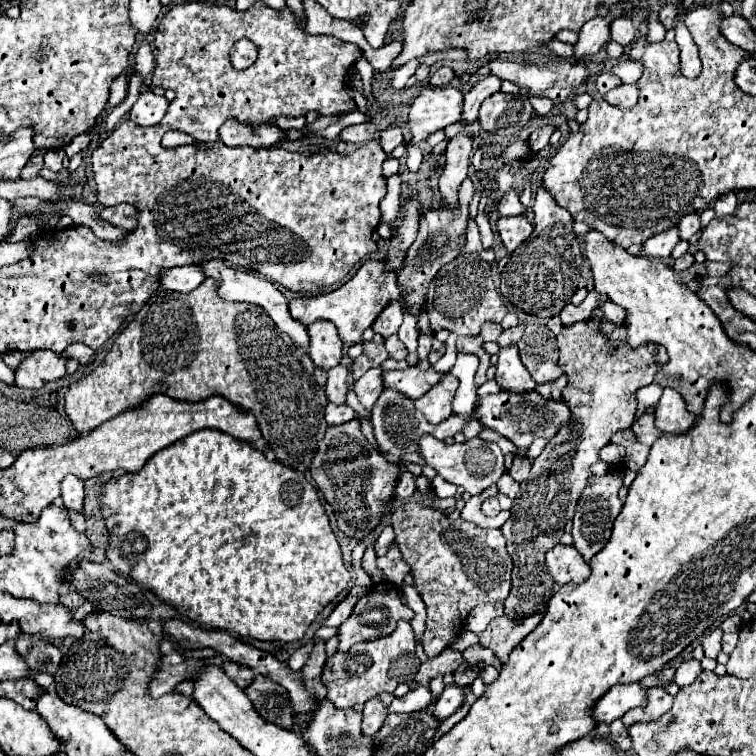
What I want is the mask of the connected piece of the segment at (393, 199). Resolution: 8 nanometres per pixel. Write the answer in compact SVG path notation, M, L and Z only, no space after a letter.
M392 175L388 179L388 193L380 203L380 209L384 223L392 223L392 219L396 219L396 211L400 209L400 175Z

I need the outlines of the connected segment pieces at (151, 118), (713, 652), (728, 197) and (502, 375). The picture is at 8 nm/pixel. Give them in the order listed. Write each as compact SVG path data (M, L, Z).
M142 85L142 93L130 111L130 119L140 127L152 127L160 123L160 119L166 115L166 109L166 97L156 97L148 85Z
M712 629L712 631L708 631L708 633L704 635L702 647L704 647L706 657L710 657L710 659L716 659L716 657L718 657L718 653L722 651L722 643L720 643L722 635L724 635L722 629Z
M724 193L718 197L718 201L714 203L714 209L716 209L716 217L722 219L726 215L732 215L736 211L736 205L738 205L738 199L736 199L736 193Z
M516 345L500 349L496 363L496 383L500 385L500 389L512 393L530 393L536 389L536 381L520 363Z

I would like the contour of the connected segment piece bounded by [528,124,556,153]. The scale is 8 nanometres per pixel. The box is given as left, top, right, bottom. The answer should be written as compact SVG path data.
M548 124L535 130L528 139L532 152L539 153L546 148L549 145L551 134L555 129L555 125Z

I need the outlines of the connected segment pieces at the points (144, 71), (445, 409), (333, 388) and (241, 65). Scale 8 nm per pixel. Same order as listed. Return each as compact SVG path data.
M146 41L140 45L140 49L138 49L138 53L136 53L136 71L138 71L138 75L142 75L144 77L144 83L148 81L146 77L150 77L150 73L152 73L152 69L154 69L154 55L152 51L151 45L148 45Z
M446 377L436 385L432 387L426 395L422 395L420 399L414 401L416 409L422 411L426 415L426 419L434 425L442 423L448 419L448 415L452 415L452 403L455 392L459 386L459 380L457 379L457 385L453 383L446 383Z
M344 365L334 367L332 371L328 371L328 381L326 381L326 395L330 399L330 403L334 405L344 405L346 403L346 395L348 395L348 369Z
M244 38L236 42L230 49L230 61L236 69L246 69L257 59L257 48L248 39Z

